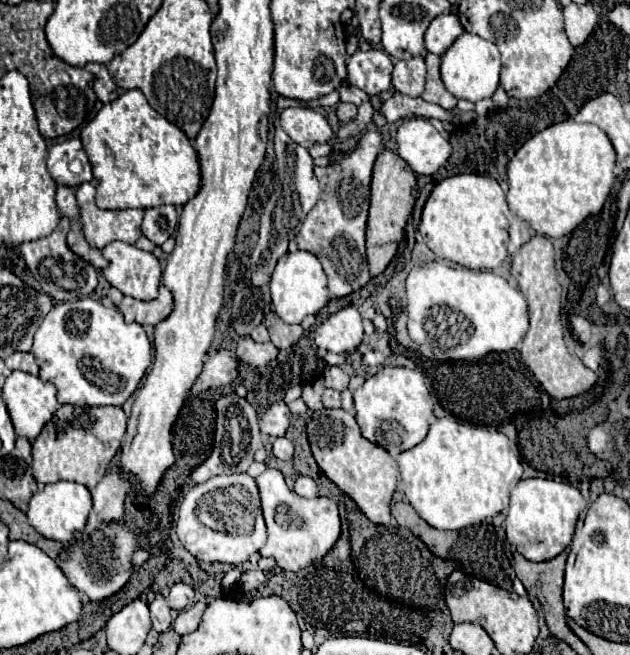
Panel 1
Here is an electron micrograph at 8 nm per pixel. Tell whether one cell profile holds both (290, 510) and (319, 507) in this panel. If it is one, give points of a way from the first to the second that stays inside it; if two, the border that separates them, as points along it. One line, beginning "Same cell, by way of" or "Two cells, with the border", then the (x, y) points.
Same cell, by way of (305, 508)

